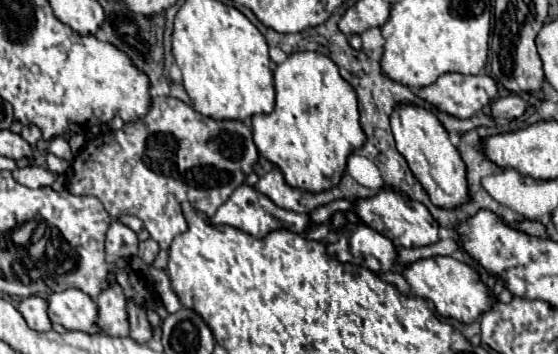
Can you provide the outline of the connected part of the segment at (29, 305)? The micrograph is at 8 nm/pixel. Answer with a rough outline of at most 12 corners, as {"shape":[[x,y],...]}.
{"shape":[[31,295],[21,299],[17,311],[35,331],[49,331],[45,299]]}

